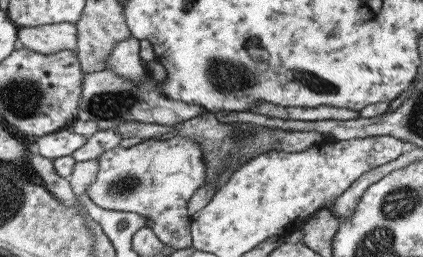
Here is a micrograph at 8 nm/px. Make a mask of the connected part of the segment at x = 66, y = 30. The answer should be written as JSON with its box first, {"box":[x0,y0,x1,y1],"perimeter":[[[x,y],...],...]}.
{"box":[16,23,76,54],"perimeter":[[[73,23],[20,27],[16,33],[23,47],[39,54],[73,51],[76,48],[76,26]]]}

